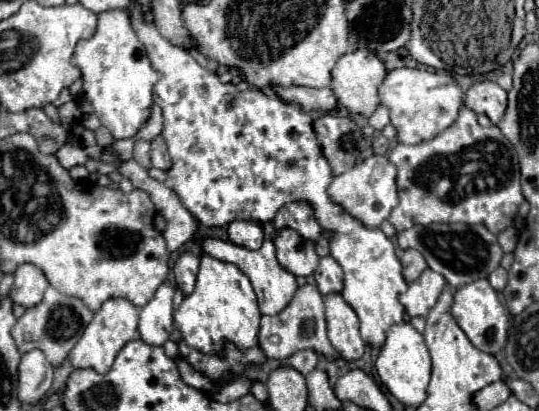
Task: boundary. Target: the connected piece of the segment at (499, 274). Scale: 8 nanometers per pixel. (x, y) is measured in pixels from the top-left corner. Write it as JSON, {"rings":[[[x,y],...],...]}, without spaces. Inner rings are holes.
{"rings":[[[499,266],[495,272],[491,272],[489,282],[491,282],[491,286],[493,286],[497,292],[501,292],[501,290],[505,288],[505,284],[507,284],[507,270],[503,270],[503,268]]]}

